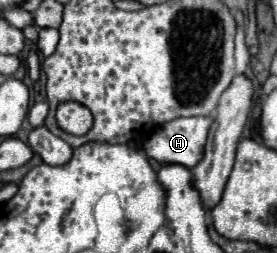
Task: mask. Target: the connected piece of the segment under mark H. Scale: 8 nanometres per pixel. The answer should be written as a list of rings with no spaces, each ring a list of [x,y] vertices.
[[[176,118],[162,124],[146,142],[144,152],[158,164],[194,168],[204,156],[204,144],[212,118]]]

